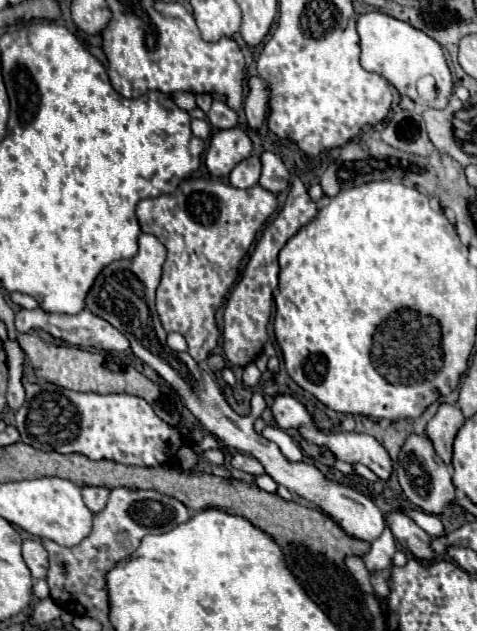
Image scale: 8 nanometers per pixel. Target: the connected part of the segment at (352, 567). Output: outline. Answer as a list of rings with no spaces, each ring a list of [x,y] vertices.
[[[352,555],[352,557],[346,557],[345,564],[346,567],[348,567],[348,571],[352,573],[352,577],[356,579],[356,583],[358,583],[358,587],[360,587],[360,591],[362,591],[364,595],[370,595],[374,589],[372,589],[370,573],[368,573],[368,569],[366,569],[364,561],[362,561],[360,557]]]

